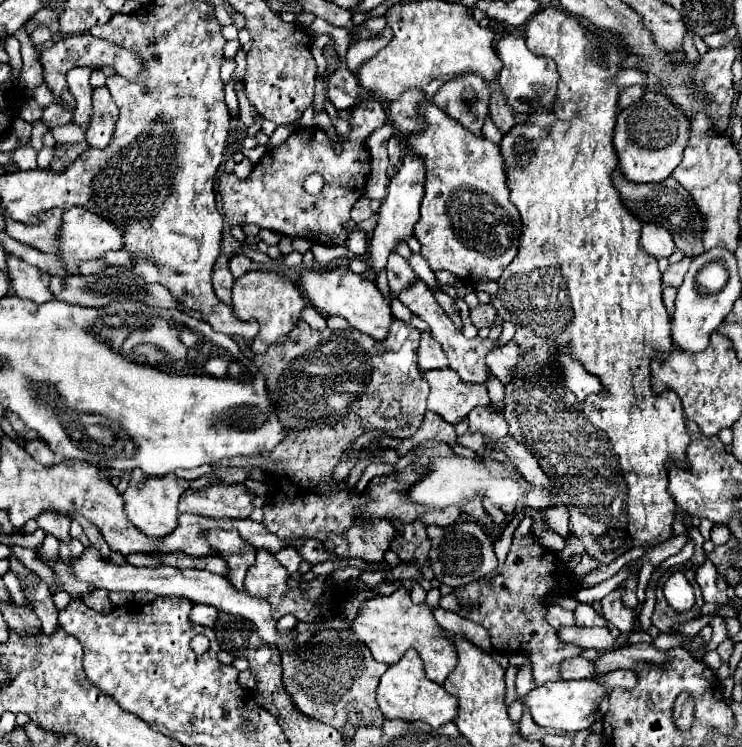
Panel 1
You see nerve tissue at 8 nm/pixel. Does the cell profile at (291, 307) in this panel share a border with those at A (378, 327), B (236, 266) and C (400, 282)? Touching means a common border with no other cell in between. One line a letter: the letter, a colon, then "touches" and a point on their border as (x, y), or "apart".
A: touches (302, 293)
B: touches (244, 274)
C: apart

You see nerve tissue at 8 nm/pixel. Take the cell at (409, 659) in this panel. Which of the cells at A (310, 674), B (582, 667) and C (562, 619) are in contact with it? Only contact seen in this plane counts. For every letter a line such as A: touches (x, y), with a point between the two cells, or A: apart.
A: touches (376, 690)
B: apart
C: apart

